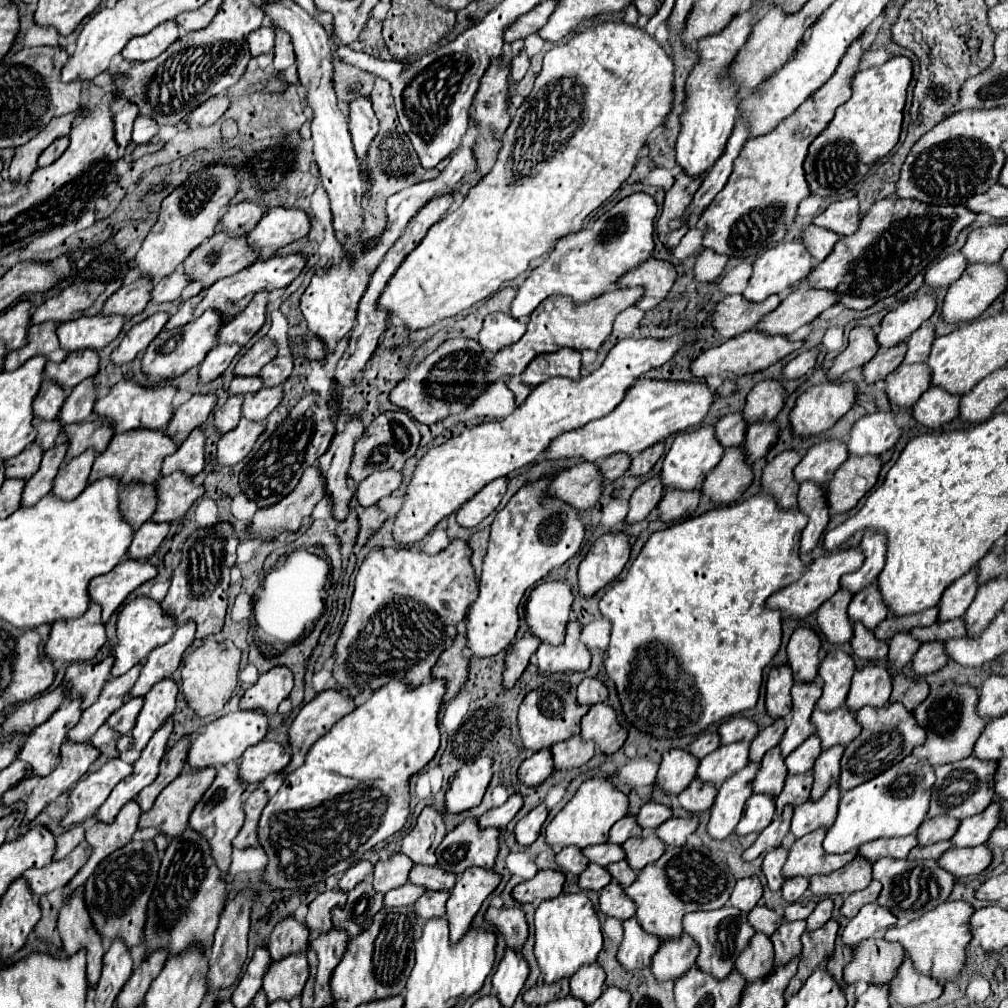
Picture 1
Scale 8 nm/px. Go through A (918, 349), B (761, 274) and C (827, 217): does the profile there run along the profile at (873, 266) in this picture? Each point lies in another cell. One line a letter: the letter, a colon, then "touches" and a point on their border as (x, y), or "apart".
A: apart
B: touches (810, 270)
C: touches (855, 229)

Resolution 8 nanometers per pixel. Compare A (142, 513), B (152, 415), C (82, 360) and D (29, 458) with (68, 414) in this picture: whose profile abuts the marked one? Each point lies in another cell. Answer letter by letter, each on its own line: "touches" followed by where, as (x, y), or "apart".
A: apart
B: touches (93, 406)
C: touches (82, 380)
D: apart

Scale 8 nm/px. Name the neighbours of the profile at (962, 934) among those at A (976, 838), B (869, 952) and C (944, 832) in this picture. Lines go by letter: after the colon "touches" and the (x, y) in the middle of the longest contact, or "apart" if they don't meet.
A: apart
B: touches (897, 942)
C: apart

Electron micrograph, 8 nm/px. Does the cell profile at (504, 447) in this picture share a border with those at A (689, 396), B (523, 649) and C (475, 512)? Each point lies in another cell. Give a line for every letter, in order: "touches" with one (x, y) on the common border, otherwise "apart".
A: touches (590, 420)
B: apart
C: touches (480, 490)

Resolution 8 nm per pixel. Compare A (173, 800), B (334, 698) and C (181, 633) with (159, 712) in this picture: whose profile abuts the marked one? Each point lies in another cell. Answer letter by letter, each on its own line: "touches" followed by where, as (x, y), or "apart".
A: apart
B: apart
C: touches (155, 684)

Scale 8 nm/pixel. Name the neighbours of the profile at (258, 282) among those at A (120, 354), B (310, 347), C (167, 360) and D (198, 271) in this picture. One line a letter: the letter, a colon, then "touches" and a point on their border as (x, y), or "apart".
A: touches (169, 319)
B: apart
C: touches (199, 316)
D: touches (232, 274)

